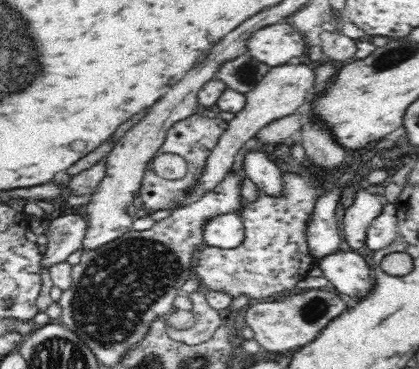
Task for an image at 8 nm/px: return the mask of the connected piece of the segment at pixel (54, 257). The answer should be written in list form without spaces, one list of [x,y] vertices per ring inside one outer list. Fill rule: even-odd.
[[[74,213],[60,214],[48,224],[48,250],[40,260],[40,268],[50,268],[53,264],[64,262],[72,252],[80,250],[88,229],[86,218]]]

